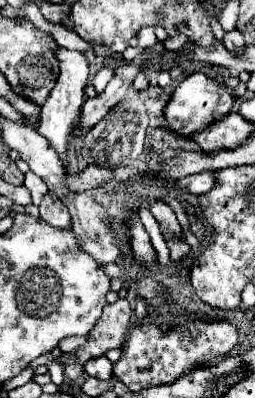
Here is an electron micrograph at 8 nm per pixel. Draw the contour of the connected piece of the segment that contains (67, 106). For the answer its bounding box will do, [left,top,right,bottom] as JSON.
[37,48,89,162]

